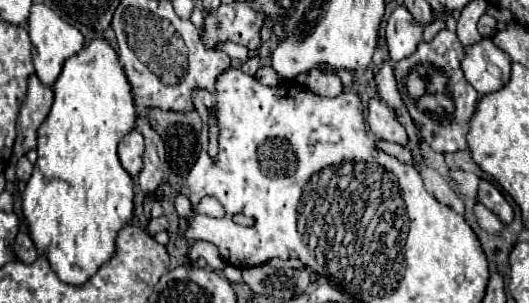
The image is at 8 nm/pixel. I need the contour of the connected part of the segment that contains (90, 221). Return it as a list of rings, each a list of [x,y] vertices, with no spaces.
[[[104,37],[86,41],[82,51],[64,63],[52,91],[54,103],[38,129],[38,159],[22,193],[22,213],[32,241],[48,257],[56,275],[64,283],[82,285],[114,255],[116,233],[132,217],[134,185],[118,161],[116,147],[120,139],[134,129],[136,107],[118,53]]]

